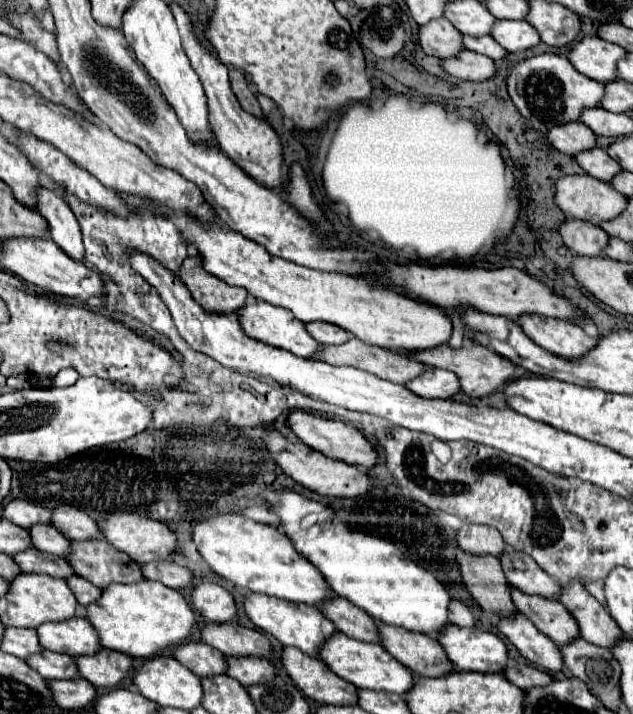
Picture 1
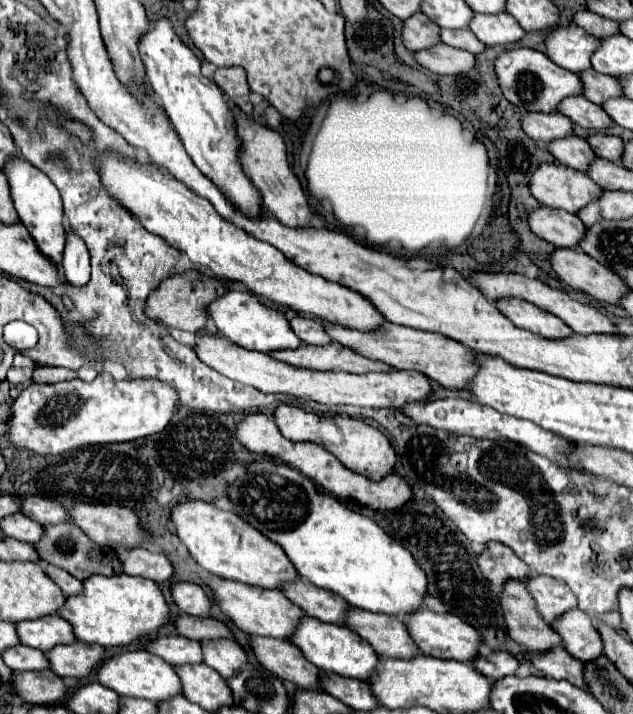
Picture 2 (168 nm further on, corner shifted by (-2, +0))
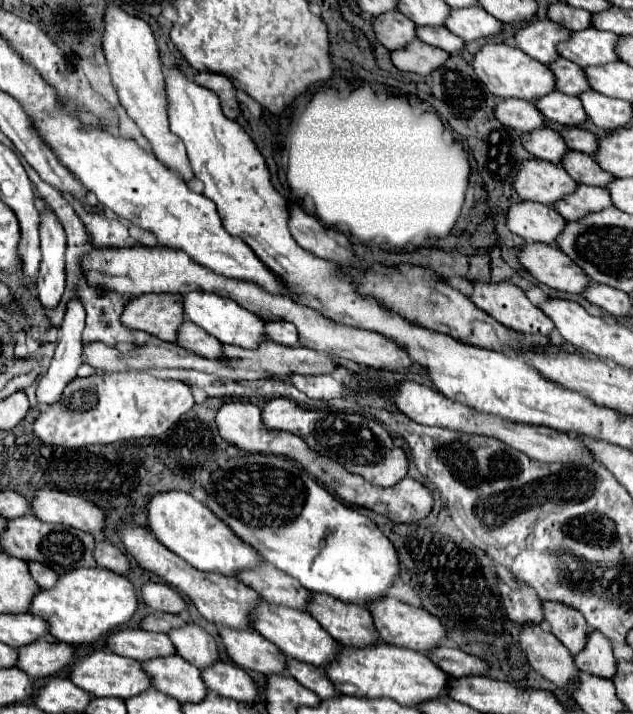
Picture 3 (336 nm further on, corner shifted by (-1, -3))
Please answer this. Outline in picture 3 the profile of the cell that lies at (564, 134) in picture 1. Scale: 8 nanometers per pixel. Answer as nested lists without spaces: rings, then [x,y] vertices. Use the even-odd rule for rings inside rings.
[[[497,99],[495,103],[495,117],[515,131],[533,131],[545,125],[543,115],[535,109],[531,101],[525,99]]]

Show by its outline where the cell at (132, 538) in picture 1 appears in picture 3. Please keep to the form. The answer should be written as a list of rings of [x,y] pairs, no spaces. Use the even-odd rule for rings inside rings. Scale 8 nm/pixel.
[[[37,489],[31,499],[31,513],[43,523],[61,523],[87,533],[101,533],[105,513],[91,501],[57,489]]]

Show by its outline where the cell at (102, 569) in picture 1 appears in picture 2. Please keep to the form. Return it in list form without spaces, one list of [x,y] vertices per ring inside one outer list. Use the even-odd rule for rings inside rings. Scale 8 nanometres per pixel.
[[[66,522],[60,526],[44,526],[44,530],[46,530],[44,538],[34,548],[38,550],[40,558],[44,558],[48,564],[64,568],[78,580],[86,580],[94,574],[102,574],[102,576],[122,574],[122,562],[116,558],[116,552],[106,546],[96,546],[96,542],[92,542],[74,522]]]

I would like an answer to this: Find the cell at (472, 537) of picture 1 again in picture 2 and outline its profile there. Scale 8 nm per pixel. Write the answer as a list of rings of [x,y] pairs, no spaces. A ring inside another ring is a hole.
[[[488,542],[484,552],[478,554],[480,572],[496,586],[502,586],[506,580],[528,580],[532,576],[530,568],[516,558],[516,554],[502,542]]]

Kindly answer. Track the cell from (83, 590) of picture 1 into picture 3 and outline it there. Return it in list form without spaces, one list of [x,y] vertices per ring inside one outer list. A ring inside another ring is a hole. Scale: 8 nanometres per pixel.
[[[31,561],[31,563],[29,563],[29,571],[31,571],[31,577],[39,583],[39,587],[49,589],[51,585],[55,585],[57,573],[51,571],[47,565],[43,565],[43,563],[39,563],[39,561]]]

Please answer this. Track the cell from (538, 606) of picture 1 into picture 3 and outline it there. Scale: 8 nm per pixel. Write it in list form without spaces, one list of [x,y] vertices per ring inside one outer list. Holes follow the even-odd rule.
[[[593,633],[579,657],[573,657],[579,671],[591,673],[601,679],[613,679],[617,673],[617,659],[613,657],[611,641],[603,637],[603,633]]]

